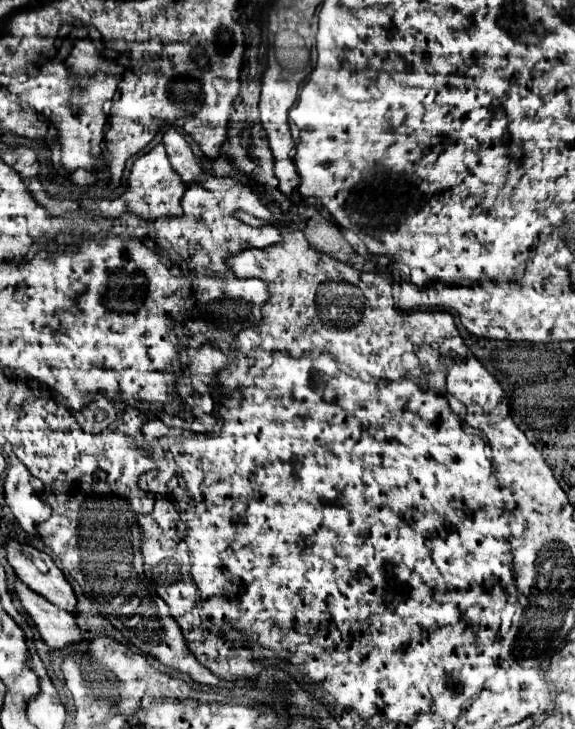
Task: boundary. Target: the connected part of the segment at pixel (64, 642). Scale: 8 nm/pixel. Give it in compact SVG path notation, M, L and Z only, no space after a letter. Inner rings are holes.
M17 582L15 588L17 588L17 596L19 596L23 608L33 618L35 626L41 632L43 642L49 648L67 648L67 646L79 644L83 640L83 634L75 622L75 616L57 608L43 596L35 594L23 582Z

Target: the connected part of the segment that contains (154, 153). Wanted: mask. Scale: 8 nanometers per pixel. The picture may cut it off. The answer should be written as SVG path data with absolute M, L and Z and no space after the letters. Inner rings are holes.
M159 144L155 146L153 150L149 150L147 154L143 154L131 174L129 174L129 184L127 184L127 190L119 196L119 198L113 198L117 200L117 204L121 204L121 214L125 212L131 212L143 220L157 220L157 218L175 218L175 216L181 216L183 214L183 208L181 208L181 196L185 194L185 182L179 178L179 174L173 170L169 158L167 158L167 152L165 152L165 146Z

